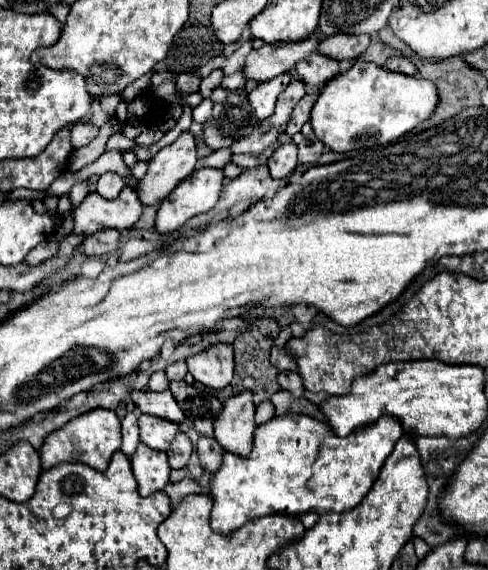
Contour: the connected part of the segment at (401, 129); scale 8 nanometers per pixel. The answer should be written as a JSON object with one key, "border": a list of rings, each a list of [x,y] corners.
{"border":[[[356,60],[350,70],[328,80],[312,108],[310,124],[316,138],[328,148],[338,154],[350,154],[394,144],[418,124],[428,120],[436,108],[438,88],[434,88],[434,82],[420,76],[390,72],[372,62]]]}

